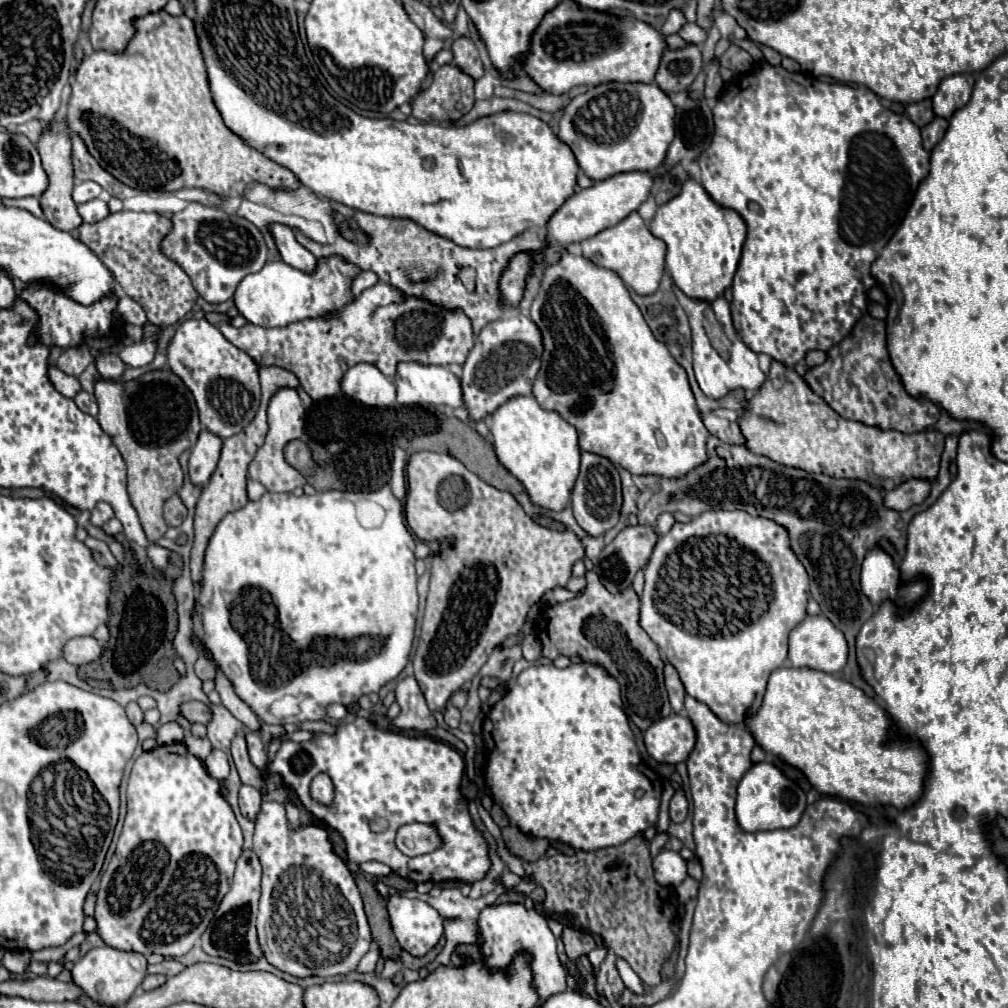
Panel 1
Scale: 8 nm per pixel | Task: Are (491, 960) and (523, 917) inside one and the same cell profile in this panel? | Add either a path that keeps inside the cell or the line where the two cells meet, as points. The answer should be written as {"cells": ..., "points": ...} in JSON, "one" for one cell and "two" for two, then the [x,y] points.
{"cells":"one","points":[[503,957],[506,940]]}

